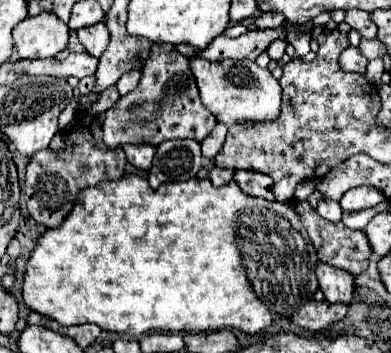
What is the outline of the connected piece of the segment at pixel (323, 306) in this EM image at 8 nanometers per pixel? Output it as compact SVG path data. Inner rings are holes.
M305 302L295 314L293 314L293 322L299 324L305 330L323 330L333 322L343 320L347 314L347 306L345 304L329 304L329 302Z

